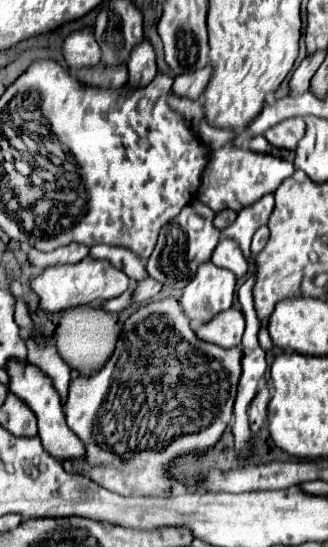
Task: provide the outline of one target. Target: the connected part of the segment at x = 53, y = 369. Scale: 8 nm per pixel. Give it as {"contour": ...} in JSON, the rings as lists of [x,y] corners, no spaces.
{"contour":[[[27,337],[27,349],[29,349],[29,363],[39,365],[53,379],[53,385],[59,393],[59,399],[61,399],[61,403],[65,403],[71,369],[63,363],[63,359],[59,357],[59,353],[55,351],[55,347],[51,343],[45,349],[39,349],[35,345],[35,341],[31,337]]]}

